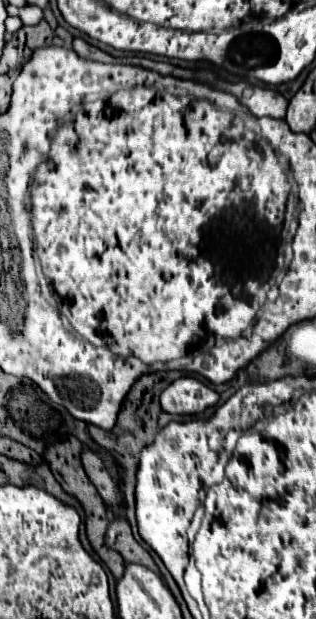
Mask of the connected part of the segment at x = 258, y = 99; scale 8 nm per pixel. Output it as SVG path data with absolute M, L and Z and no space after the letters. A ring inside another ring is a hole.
M254 88L254 94L246 100L240 100L256 118L270 116L282 120L286 116L286 106L288 102L284 100L282 94L270 92L268 88Z

